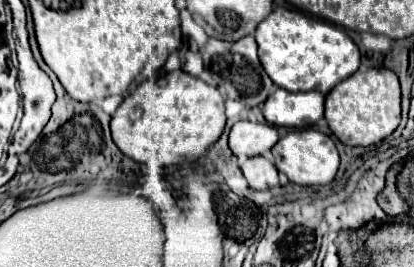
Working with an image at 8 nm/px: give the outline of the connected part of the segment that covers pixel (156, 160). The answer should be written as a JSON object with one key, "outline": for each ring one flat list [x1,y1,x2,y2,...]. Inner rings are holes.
{"outline":[[181,69,167,71,161,77,145,79,133,93,125,95,123,103,110,121,113,141,127,157,147,165,167,167,179,165,181,161,197,161,199,155,205,153,207,147,215,143,223,133,223,95,215,87,191,77],[161,77,165,77,165,85],[163,87,169,87,169,91,165,91]]}

